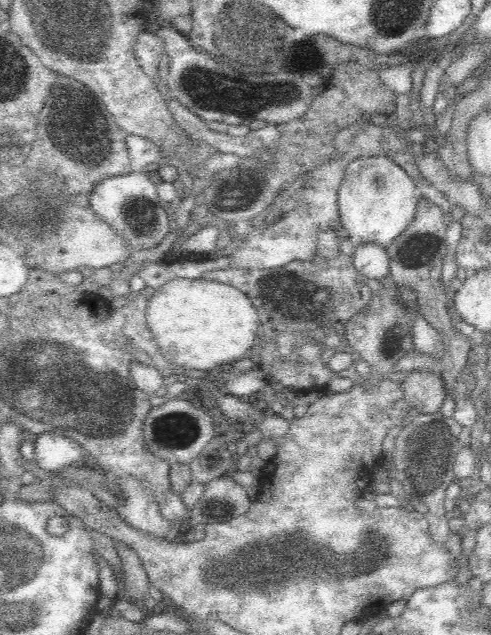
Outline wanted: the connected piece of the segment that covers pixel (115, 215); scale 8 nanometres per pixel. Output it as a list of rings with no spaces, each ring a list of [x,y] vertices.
[[[130,173],[100,181],[100,185],[92,189],[90,209],[96,211],[96,215],[104,219],[116,233],[120,233],[120,237],[124,237],[132,251],[158,249],[166,235],[170,235],[170,209],[160,201],[158,185],[150,179],[150,173]]]

